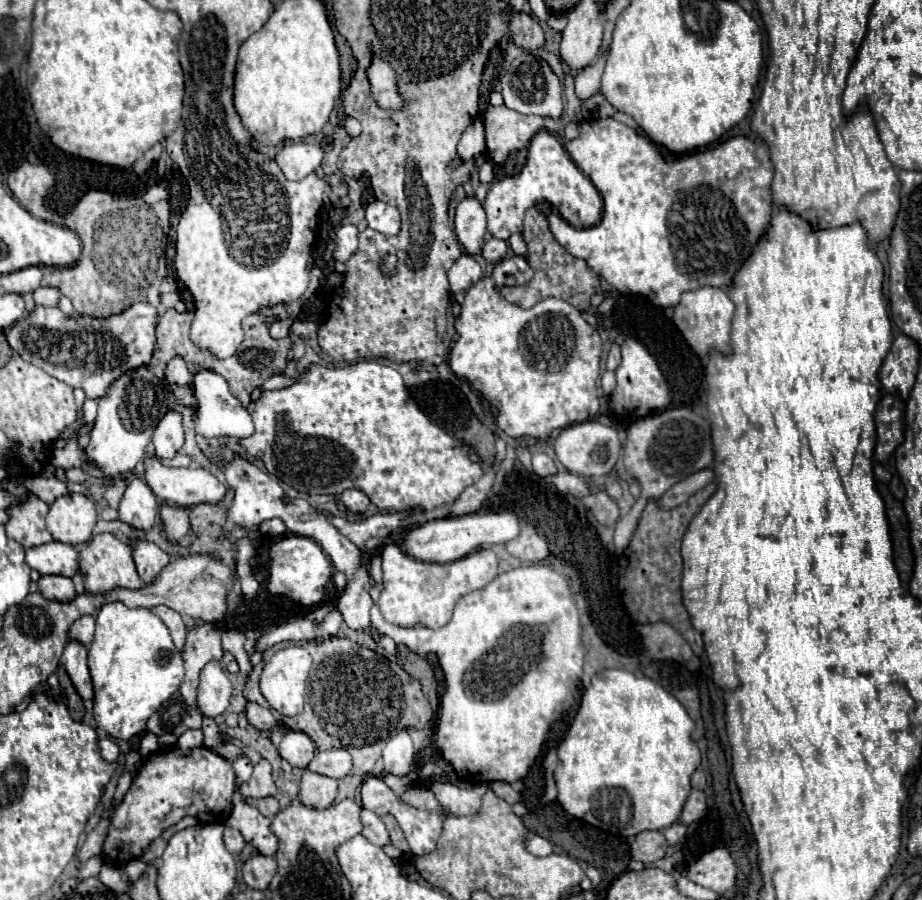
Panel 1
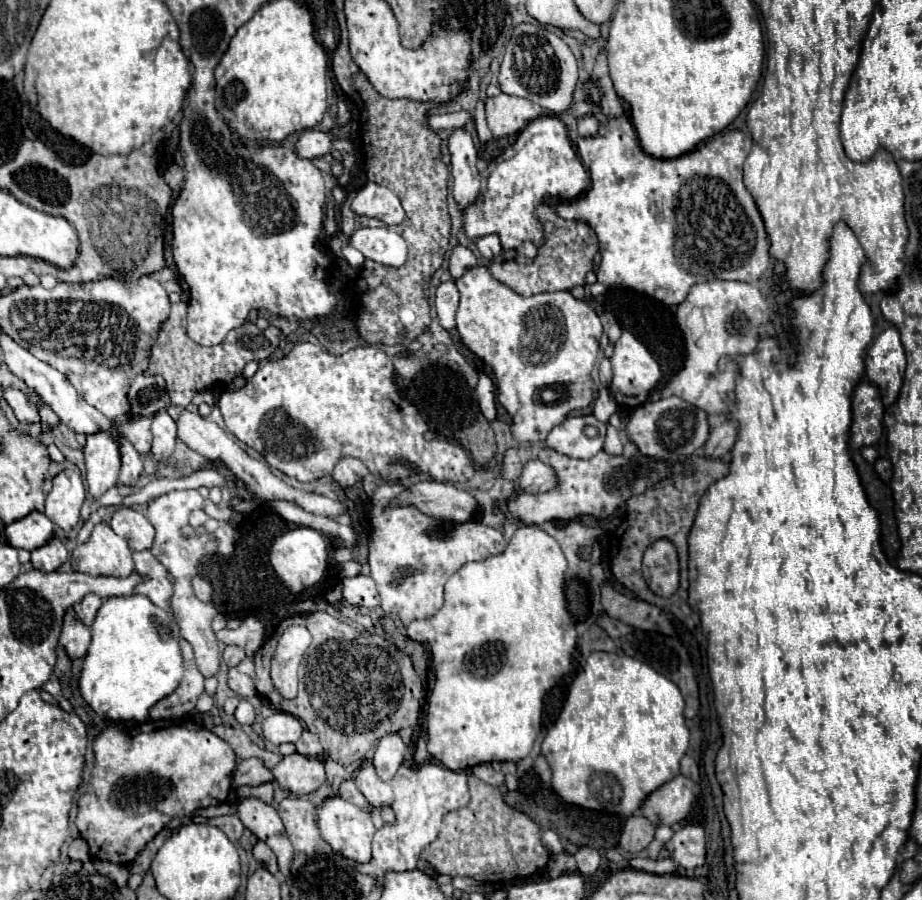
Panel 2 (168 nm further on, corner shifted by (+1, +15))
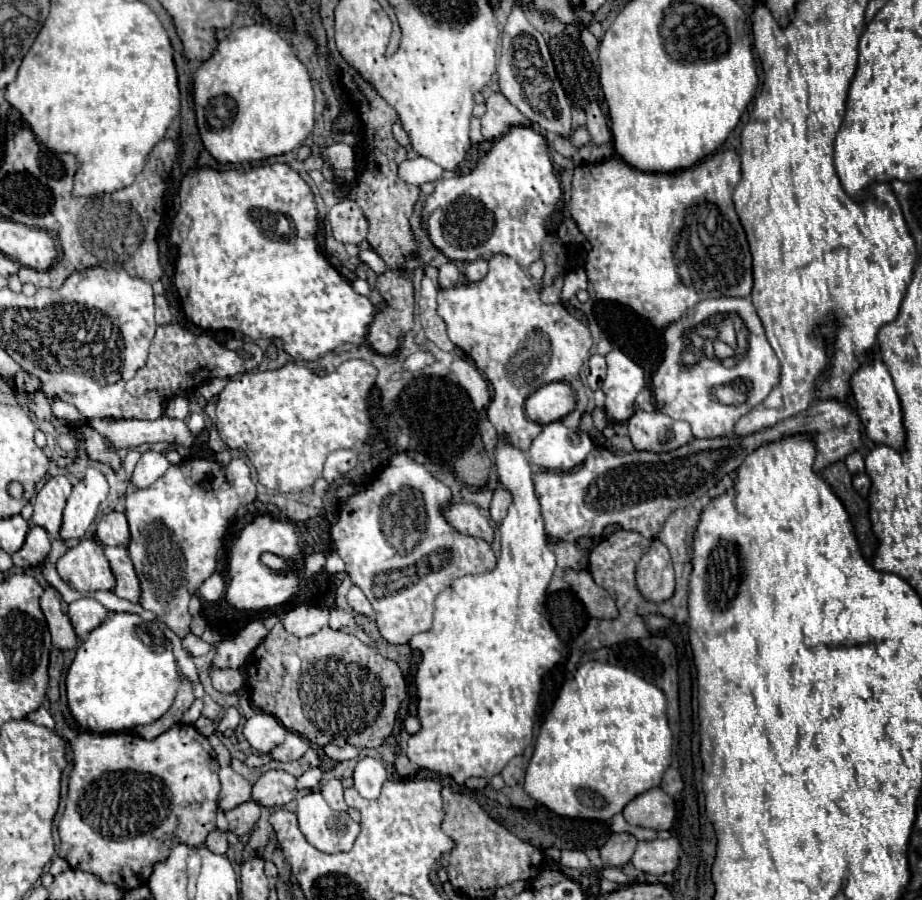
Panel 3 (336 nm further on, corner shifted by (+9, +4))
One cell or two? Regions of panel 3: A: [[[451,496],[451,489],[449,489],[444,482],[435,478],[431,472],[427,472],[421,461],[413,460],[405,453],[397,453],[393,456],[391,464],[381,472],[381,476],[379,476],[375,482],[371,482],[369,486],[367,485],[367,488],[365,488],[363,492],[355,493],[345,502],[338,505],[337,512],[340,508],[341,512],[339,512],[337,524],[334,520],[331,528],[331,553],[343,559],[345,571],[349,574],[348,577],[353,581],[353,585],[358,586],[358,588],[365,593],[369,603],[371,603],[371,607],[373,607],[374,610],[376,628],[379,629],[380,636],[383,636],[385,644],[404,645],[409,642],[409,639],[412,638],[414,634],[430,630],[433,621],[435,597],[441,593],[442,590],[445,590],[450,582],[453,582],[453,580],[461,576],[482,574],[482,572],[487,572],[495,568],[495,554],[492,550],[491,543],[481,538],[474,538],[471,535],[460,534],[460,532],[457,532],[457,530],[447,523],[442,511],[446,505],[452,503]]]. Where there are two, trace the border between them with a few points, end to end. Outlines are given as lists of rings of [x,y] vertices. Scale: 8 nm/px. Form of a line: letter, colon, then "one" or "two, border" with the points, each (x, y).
A: one

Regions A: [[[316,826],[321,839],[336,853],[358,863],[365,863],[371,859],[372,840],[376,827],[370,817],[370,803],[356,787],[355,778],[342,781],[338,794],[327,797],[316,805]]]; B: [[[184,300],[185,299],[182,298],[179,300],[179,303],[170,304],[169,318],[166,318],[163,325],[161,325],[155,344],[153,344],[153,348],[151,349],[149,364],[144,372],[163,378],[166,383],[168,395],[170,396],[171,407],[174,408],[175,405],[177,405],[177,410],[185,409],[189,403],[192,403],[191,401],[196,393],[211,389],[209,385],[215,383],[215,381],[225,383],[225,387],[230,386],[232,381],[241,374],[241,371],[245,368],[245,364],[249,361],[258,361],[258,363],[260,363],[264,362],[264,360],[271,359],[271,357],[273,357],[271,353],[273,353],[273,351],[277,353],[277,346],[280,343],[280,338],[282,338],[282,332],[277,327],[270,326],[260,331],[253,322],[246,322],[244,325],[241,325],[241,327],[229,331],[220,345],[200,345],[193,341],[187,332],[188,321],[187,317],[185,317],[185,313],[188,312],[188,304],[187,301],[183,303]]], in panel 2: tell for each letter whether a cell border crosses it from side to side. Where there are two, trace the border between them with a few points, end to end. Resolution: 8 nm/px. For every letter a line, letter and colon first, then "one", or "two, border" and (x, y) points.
A: two, border (337, 795), (353, 803), (369, 812)
B: one

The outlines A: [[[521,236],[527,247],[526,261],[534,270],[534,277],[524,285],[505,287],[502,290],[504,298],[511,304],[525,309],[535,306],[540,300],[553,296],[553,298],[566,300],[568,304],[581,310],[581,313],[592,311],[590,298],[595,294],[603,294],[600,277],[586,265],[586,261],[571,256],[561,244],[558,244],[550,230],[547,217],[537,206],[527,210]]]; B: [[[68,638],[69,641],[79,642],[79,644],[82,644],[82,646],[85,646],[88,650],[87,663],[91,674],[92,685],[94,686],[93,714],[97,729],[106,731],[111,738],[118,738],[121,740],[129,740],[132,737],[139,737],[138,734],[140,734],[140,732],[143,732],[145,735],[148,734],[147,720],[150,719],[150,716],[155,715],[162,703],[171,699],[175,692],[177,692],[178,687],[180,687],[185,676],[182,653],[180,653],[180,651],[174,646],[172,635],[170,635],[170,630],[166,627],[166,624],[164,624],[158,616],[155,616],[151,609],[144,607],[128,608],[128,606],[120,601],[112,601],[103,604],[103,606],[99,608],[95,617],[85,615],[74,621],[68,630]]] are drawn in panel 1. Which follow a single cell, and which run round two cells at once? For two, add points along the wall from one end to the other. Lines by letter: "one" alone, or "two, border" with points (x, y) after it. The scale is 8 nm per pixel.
A: one
B: two, border (95, 617), (93, 638), (87, 649)

